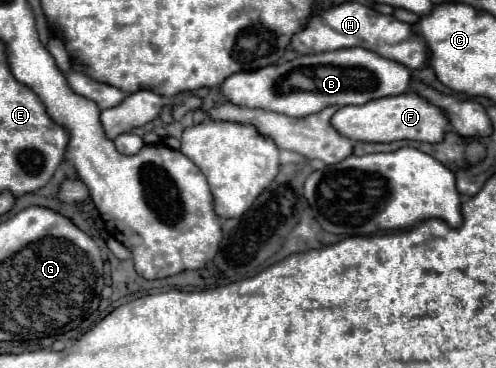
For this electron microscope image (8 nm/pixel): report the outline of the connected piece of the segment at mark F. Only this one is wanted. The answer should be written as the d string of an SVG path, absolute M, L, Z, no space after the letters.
M406 92L366 102L366 106L338 108L338 112L332 118L332 124L342 136L348 136L354 142L394 142L394 140L442 142L450 120L440 106L434 106L418 92Z

